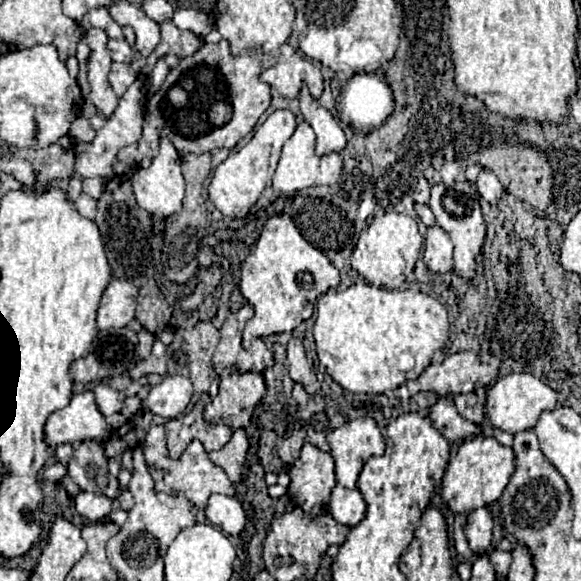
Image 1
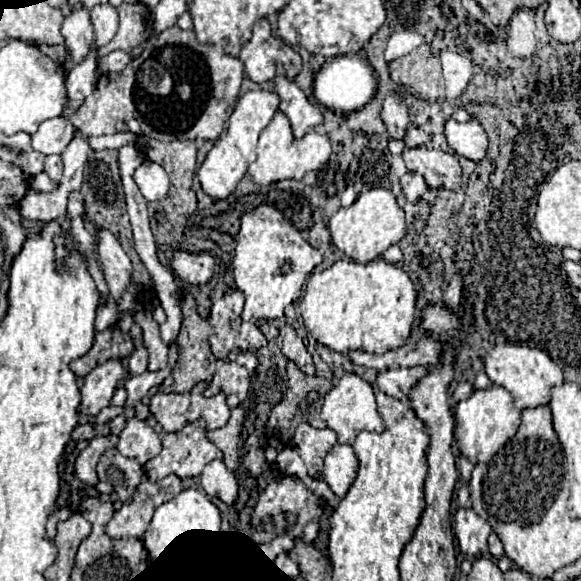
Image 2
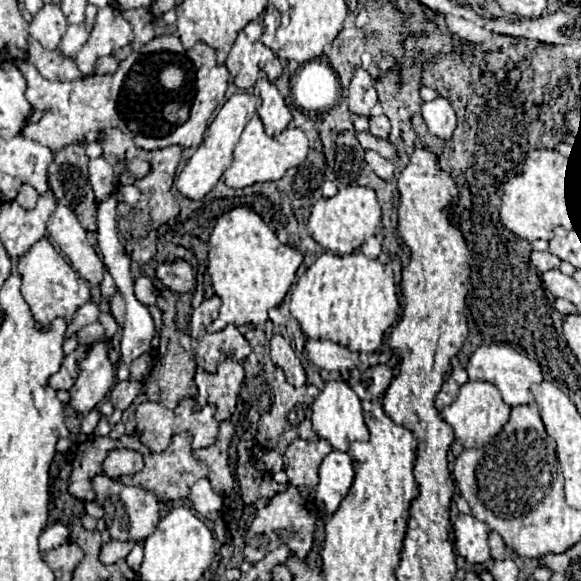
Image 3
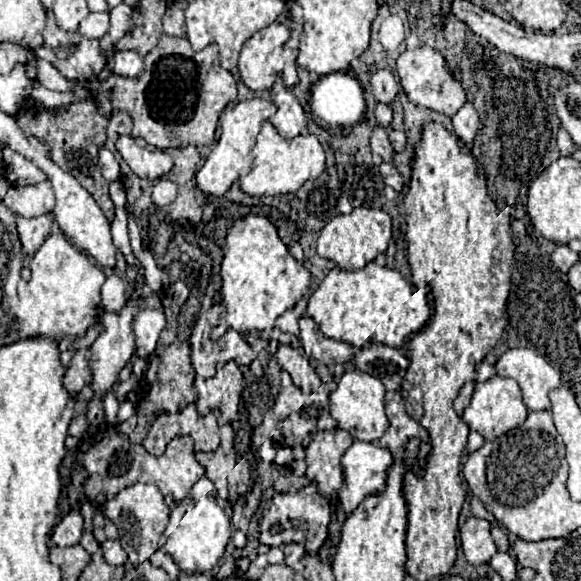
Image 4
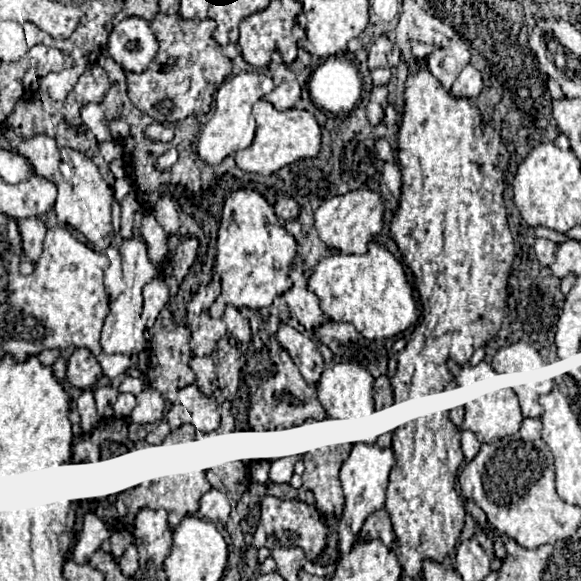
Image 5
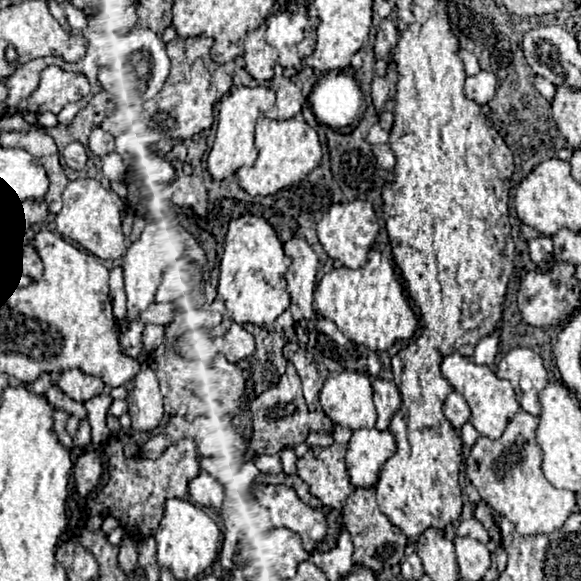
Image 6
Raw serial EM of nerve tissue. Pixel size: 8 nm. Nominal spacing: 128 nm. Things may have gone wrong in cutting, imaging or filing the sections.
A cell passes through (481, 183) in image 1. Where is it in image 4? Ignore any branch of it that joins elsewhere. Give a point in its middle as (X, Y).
(466, 121)

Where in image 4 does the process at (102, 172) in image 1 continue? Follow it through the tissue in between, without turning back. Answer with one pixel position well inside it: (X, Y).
(37, 201)

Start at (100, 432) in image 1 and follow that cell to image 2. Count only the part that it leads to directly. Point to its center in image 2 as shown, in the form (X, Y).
(99, 385)

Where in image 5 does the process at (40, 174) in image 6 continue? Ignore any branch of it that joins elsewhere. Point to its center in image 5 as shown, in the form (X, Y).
(12, 167)

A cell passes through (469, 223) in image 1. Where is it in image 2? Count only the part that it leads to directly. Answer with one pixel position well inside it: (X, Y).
(439, 169)

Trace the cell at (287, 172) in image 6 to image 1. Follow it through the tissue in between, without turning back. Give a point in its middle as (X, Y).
(299, 169)

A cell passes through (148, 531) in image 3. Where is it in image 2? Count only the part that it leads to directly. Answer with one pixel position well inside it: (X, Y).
(126, 474)

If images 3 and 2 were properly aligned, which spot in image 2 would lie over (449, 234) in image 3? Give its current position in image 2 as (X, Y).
(474, 242)

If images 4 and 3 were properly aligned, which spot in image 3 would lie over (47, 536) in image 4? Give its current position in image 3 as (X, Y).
(43, 538)

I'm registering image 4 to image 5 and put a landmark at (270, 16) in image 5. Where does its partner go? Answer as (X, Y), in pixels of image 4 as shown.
(270, 41)

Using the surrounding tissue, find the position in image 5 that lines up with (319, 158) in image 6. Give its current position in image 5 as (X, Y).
(315, 147)

